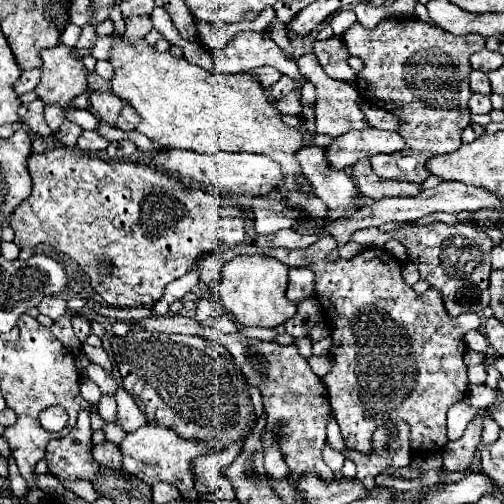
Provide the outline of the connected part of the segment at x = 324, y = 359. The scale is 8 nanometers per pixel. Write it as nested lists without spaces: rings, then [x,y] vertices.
[[[310,356],[310,358],[308,358],[308,364],[310,364],[310,368],[314,370],[314,374],[320,376],[320,378],[322,378],[324,374],[328,374],[330,368],[332,368],[330,356]]]

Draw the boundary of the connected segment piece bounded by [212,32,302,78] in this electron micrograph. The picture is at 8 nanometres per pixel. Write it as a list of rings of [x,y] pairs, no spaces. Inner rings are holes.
[[[240,32],[226,48],[212,52],[216,74],[238,74],[258,66],[272,66],[290,78],[302,78],[294,60],[286,58],[268,32]]]

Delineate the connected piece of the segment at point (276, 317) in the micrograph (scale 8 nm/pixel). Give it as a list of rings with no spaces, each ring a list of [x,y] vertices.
[[[236,256],[224,266],[222,282],[218,284],[218,294],[230,314],[242,326],[264,326],[278,328],[296,314],[296,304],[286,298],[288,266],[268,256]]]

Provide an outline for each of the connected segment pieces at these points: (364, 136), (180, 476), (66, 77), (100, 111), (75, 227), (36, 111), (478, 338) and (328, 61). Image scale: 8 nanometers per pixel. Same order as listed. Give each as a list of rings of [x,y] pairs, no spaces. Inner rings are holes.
[[[376,128],[352,130],[336,138],[326,146],[326,160],[336,170],[346,170],[362,158],[372,158],[376,154],[392,154],[404,148],[404,140],[398,132],[386,132]]]
[[[146,424],[140,430],[134,430],[130,434],[126,434],[126,438],[122,440],[122,470],[140,478],[142,482],[146,482],[148,486],[154,486],[156,482],[168,482],[174,484],[186,498],[194,498],[194,490],[192,490],[192,476],[190,476],[190,460],[200,456],[200,454],[214,454],[218,452],[214,446],[196,440],[196,438],[182,438],[178,436],[172,428],[164,428],[164,426],[154,426],[154,424]]]
[[[58,44],[42,50],[42,78],[36,86],[36,96],[46,104],[68,108],[68,102],[86,92],[86,74],[82,60],[72,56],[72,48]]]
[[[92,92],[90,94],[90,108],[96,112],[96,116],[100,120],[114,126],[116,118],[118,118],[118,114],[122,110],[122,102],[112,92],[108,92],[108,94],[106,92]]]
[[[56,146],[44,154],[30,154],[26,168],[32,176],[32,194],[12,212],[10,226],[16,232],[14,244],[18,248],[48,244],[66,256],[78,254],[78,264],[84,266],[93,290],[108,306],[152,306],[164,296],[168,282],[192,270],[194,260],[202,252],[228,246],[228,226],[234,226],[234,220],[238,222],[238,218],[222,206],[218,196],[188,188],[180,178],[160,172],[148,164],[102,160],[82,150]],[[98,260],[106,262],[106,272],[97,263]]]
[[[34,100],[30,104],[22,104],[20,106],[20,122],[24,122],[34,134],[38,136],[52,136],[52,130],[48,128],[46,120],[44,120],[44,104],[40,100]]]
[[[478,330],[468,332],[465,335],[464,340],[466,340],[469,349],[487,354],[489,343]]]
[[[332,36],[324,42],[314,42],[314,54],[320,62],[320,66],[326,70],[330,78],[352,82],[356,80],[356,72],[348,66],[348,50],[342,42],[342,36]]]

